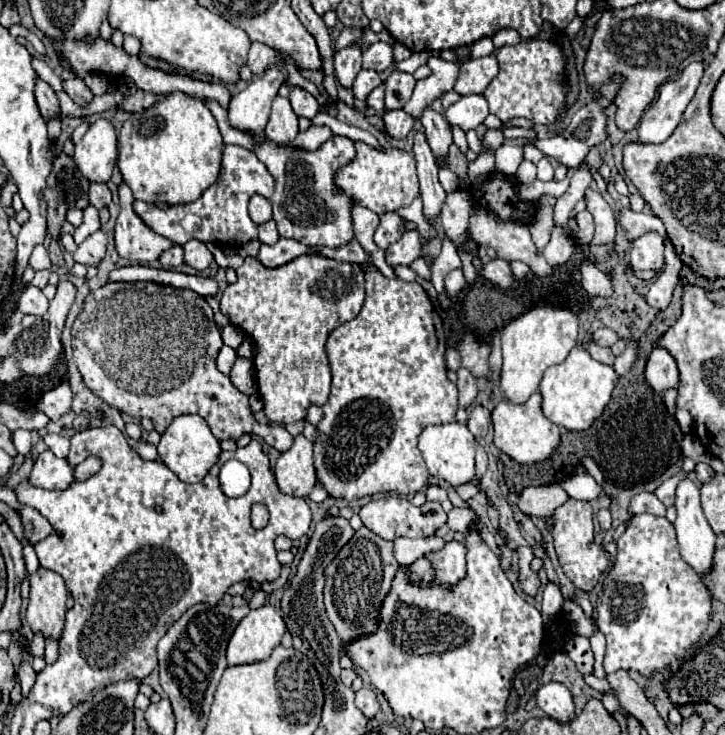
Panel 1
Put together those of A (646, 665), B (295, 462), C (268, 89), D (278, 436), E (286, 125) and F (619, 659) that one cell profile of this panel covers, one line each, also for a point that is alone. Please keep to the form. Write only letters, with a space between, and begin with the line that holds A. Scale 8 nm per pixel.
A F
B
C
D
E

